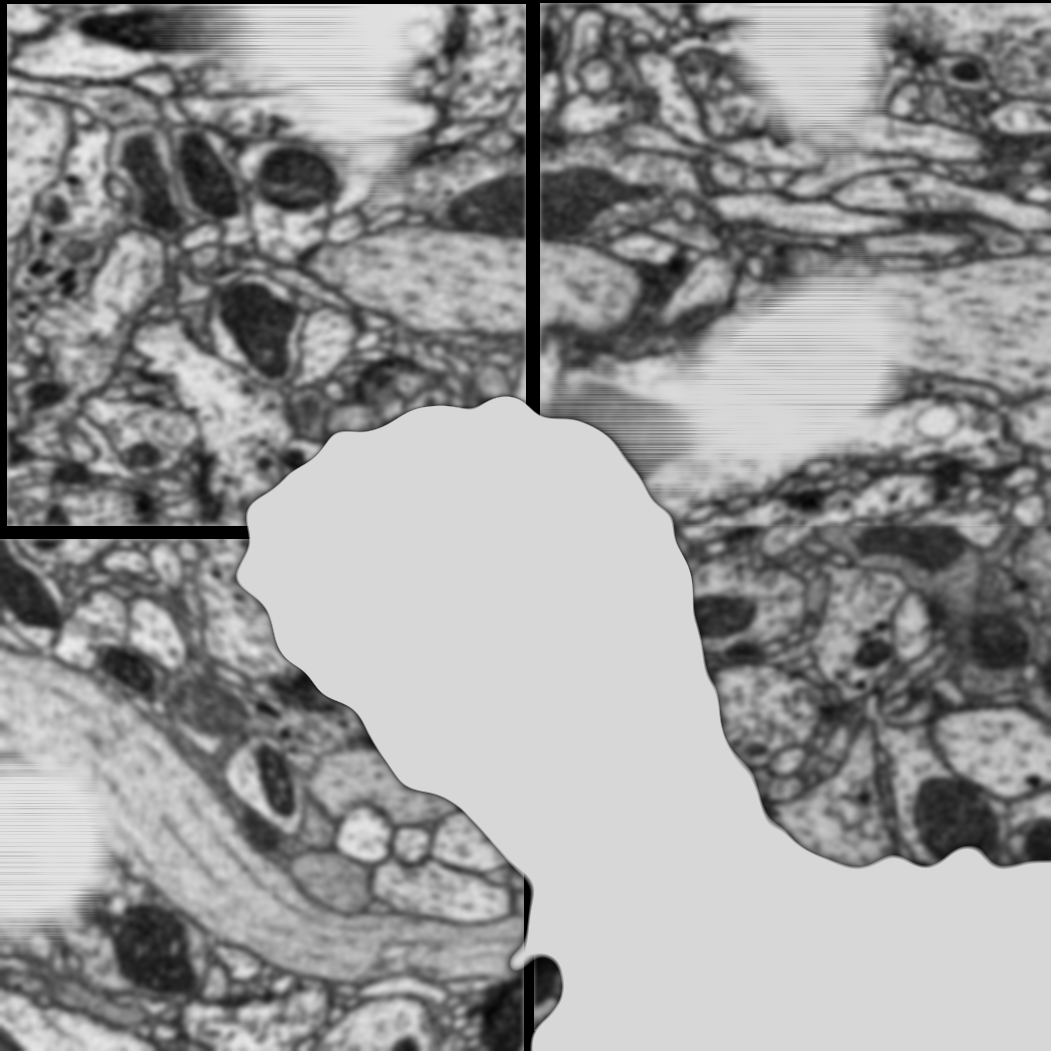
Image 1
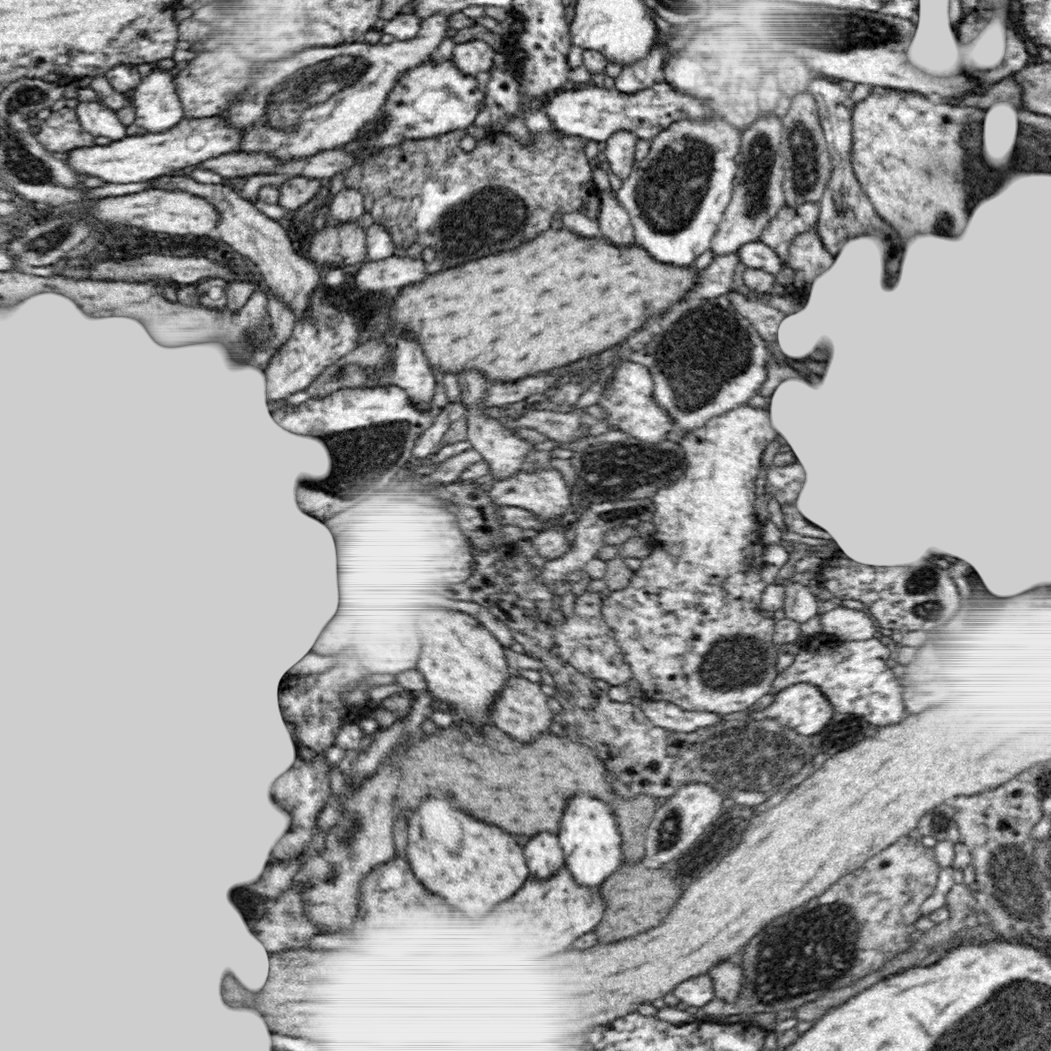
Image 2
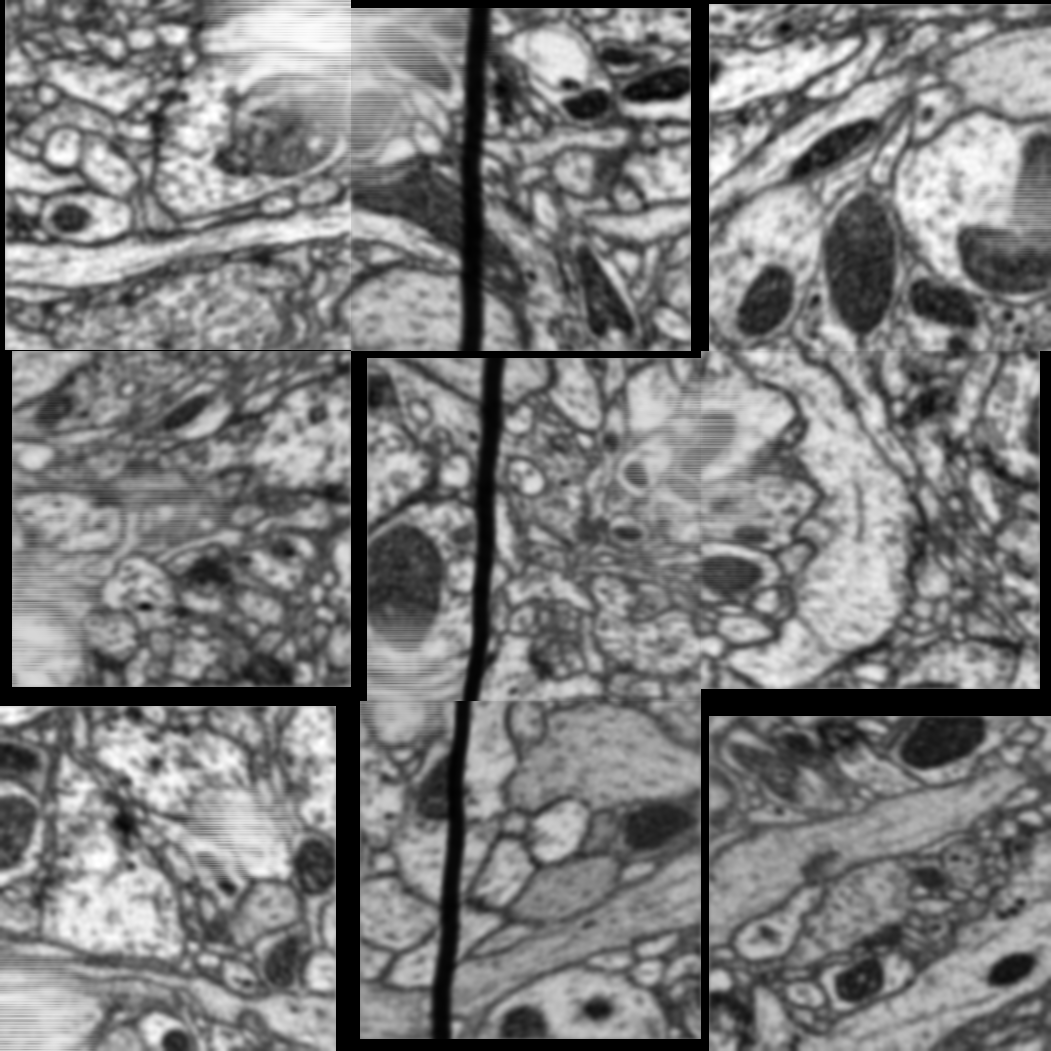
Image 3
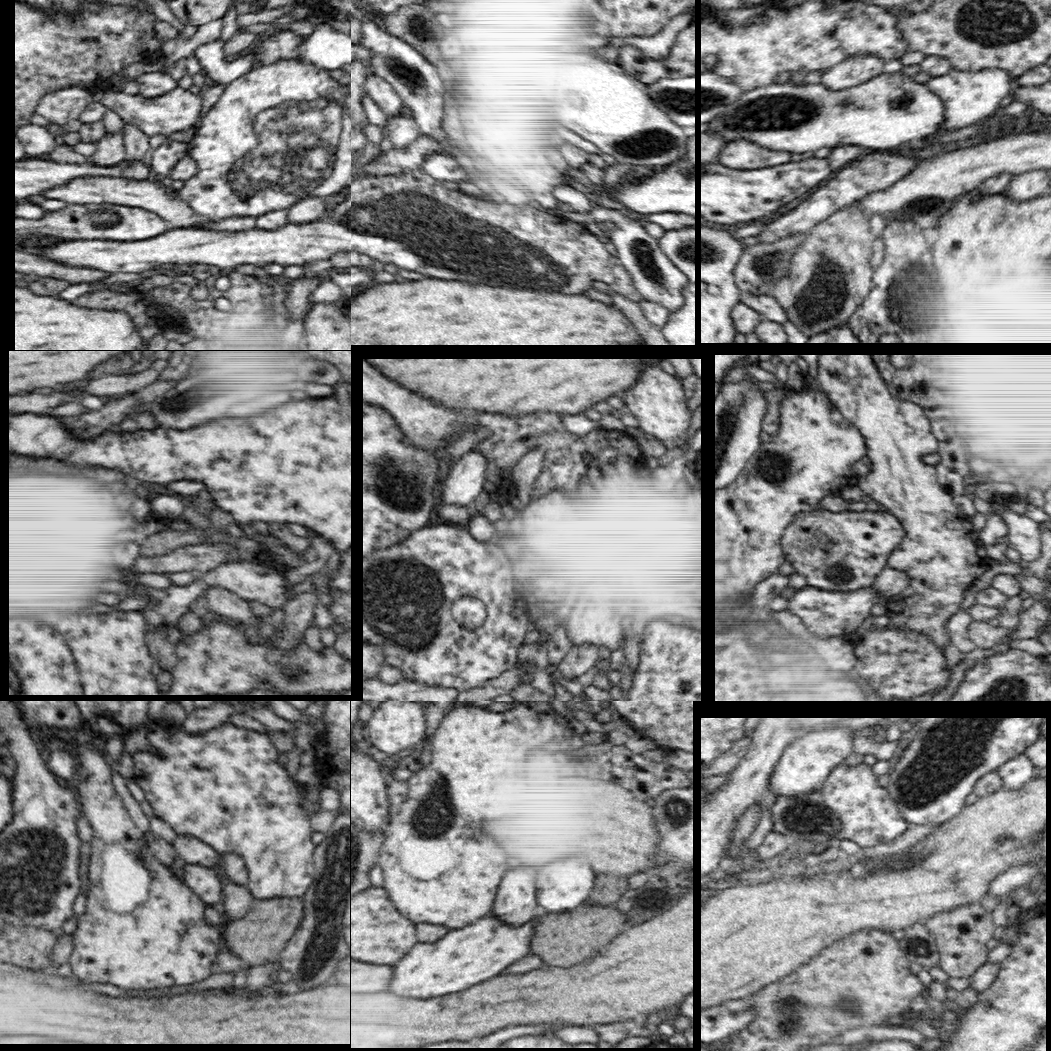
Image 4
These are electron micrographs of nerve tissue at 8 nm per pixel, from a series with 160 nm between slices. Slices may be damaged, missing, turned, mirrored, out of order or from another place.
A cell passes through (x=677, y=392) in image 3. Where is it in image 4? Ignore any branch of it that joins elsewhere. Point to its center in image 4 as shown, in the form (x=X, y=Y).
(x=705, y=252)

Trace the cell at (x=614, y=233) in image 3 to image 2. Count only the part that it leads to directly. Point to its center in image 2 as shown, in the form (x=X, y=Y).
(x=1050, y=88)

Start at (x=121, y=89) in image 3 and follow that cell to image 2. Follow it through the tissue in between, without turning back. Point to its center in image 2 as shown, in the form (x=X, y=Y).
(x=211, y=80)

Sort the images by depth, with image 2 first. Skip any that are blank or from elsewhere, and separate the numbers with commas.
2, 1, 4, 3

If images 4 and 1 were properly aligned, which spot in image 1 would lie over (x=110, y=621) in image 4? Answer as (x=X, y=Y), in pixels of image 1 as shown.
(x=864, y=577)

